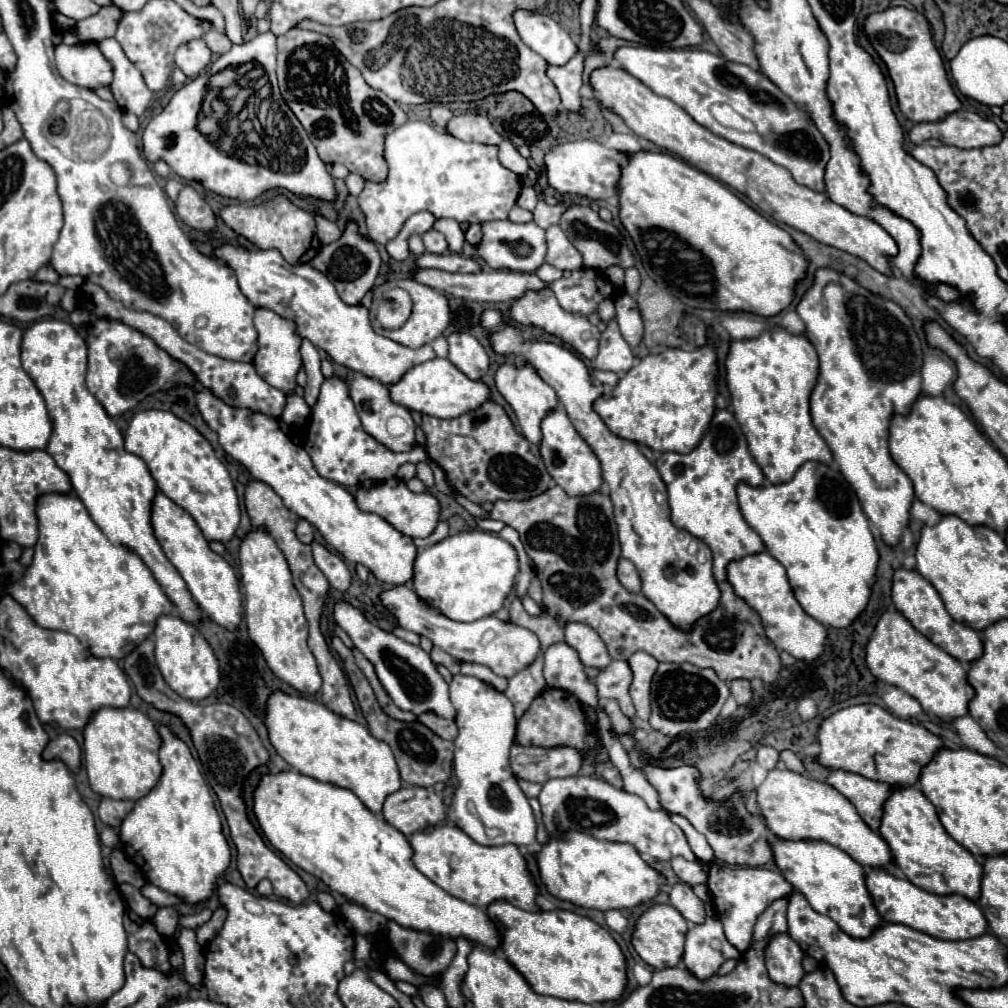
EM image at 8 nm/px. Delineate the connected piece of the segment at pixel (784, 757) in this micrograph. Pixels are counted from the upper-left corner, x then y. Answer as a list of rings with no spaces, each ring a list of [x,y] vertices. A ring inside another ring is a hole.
[[[782,751],[780,753],[780,763],[784,763],[790,771],[796,771],[796,773],[806,773],[800,759],[794,755],[794,751]]]

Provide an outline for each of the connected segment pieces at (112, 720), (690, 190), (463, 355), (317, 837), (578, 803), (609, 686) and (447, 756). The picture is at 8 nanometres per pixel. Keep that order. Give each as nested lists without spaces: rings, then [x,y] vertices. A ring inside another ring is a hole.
[[[102,707],[92,713],[84,735],[84,765],[94,793],[110,799],[136,801],[144,797],[162,773],[158,761],[160,737],[156,725],[138,709],[132,707]]]
[[[642,149],[626,155],[628,165],[622,167],[616,185],[620,199],[618,217],[634,241],[646,273],[658,287],[668,289],[682,303],[698,309],[750,311],[772,317],[790,305],[794,285],[804,277],[808,261],[784,229],[748,207],[724,183],[670,153]]]
[[[468,333],[448,335],[450,353],[448,359],[462,371],[468,379],[480,381],[488,371],[488,353],[484,347]]]
[[[298,771],[262,775],[252,793],[254,815],[274,849],[300,869],[322,879],[348,901],[394,919],[402,927],[434,931],[446,937],[466,937],[488,947],[498,947],[500,937],[488,915],[446,893],[412,863],[408,839],[372,813],[350,789],[318,781]]]
[[[566,777],[566,779],[550,779],[542,785],[538,795],[544,825],[550,835],[556,835],[554,815],[558,815],[558,825],[562,829],[574,829],[594,835],[596,839],[630,843],[638,853],[652,855],[660,861],[670,861],[672,857],[684,857],[688,861],[696,860],[692,853],[686,835],[678,825],[670,821],[664,811],[652,811],[638,795],[630,795],[626,791],[614,789],[606,781],[594,777]]]
[[[612,661],[604,671],[600,671],[594,679],[600,699],[618,699],[620,709],[626,717],[634,717],[634,705],[628,695],[628,687],[632,683],[632,671],[626,661]]]
[[[334,637],[332,639],[332,647],[336,649],[336,653],[340,655],[342,663],[344,663],[344,671],[348,673],[348,679],[350,679],[350,685],[356,693],[356,699],[360,703],[360,709],[368,721],[368,729],[370,733],[388,743],[392,753],[394,753],[394,759],[398,763],[398,769],[400,769],[400,777],[404,783],[408,785],[416,785],[416,787],[432,787],[434,783],[438,781],[446,781],[450,777],[450,771],[452,771],[452,755],[454,755],[454,743],[452,741],[446,741],[442,737],[438,737],[436,733],[432,733],[426,725],[422,725],[420,721],[412,721],[412,723],[402,723],[402,721],[396,721],[396,719],[390,719],[378,705],[376,697],[374,697],[374,691],[368,683],[368,679],[364,677],[364,673],[358,669],[358,665],[354,663],[354,655],[352,651],[338,639]]]

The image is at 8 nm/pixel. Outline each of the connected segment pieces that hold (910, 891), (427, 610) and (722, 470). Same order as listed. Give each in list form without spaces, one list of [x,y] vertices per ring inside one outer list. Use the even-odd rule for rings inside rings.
[[[874,867],[870,869],[870,873],[866,873],[866,887],[870,891],[876,911],[886,923],[902,923],[932,937],[952,941],[972,939],[986,931],[986,919],[980,907],[962,895],[934,895],[926,889],[912,885],[908,879],[894,877],[880,867]]]
[[[394,585],[382,591],[380,601],[392,615],[396,615],[398,625],[402,629],[428,637],[436,647],[450,653],[460,663],[466,661],[466,663],[488,665],[496,675],[502,675],[508,679],[516,675],[520,669],[528,667],[536,659],[536,653],[540,649],[540,641],[532,631],[508,621],[500,621],[492,615],[472,623],[458,623],[458,621],[446,619],[440,611],[434,611],[428,603],[420,601],[408,585]]]
[[[716,409],[710,421],[710,429],[694,451],[686,455],[662,453],[654,465],[666,483],[672,523],[678,529],[684,529],[702,539],[710,547],[716,581],[726,579],[726,565],[730,561],[764,551],[760,535],[744,521],[736,499],[736,485],[740,481],[756,487],[758,483],[764,483],[764,473],[750,455],[746,437],[742,435],[736,417],[730,411]]]

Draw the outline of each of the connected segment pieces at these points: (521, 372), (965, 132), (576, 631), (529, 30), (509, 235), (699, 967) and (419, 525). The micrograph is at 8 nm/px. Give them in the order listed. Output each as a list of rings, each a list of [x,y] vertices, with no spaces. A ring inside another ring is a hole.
[[[514,363],[500,365],[500,369],[496,371],[496,389],[500,391],[500,395],[512,407],[521,435],[528,439],[530,443],[538,445],[540,439],[542,439],[542,433],[540,433],[542,415],[546,415],[548,411],[558,407],[558,397],[554,393],[554,389],[536,373],[536,369],[530,363],[526,363],[524,367],[516,367]]]
[[[960,109],[938,123],[918,123],[910,131],[910,141],[916,145],[928,139],[938,139],[946,145],[954,145],[960,149],[998,145],[1002,137],[1004,133],[998,129],[996,123],[966,109]]]
[[[566,623],[564,633],[566,633],[566,643],[578,651],[578,657],[584,665],[604,669],[612,661],[606,651],[606,645],[592,627],[582,623]]]
[[[528,9],[514,11],[514,23],[520,39],[542,55],[550,65],[562,65],[570,61],[578,47],[572,41],[570,33],[558,25],[550,15],[538,15]]]
[[[494,221],[482,225],[482,243],[476,247],[478,257],[484,259],[492,269],[510,269],[510,271],[522,271],[522,273],[534,273],[542,263],[546,255],[546,239],[544,229],[540,229],[534,221],[532,223],[510,223],[506,221]]]
[[[706,917],[704,923],[688,929],[682,963],[698,981],[710,979],[718,967],[732,957],[738,959],[740,953],[730,947],[718,917]]]
[[[398,477],[376,483],[370,489],[358,487],[356,505],[360,507],[360,511],[380,515],[394,529],[398,529],[400,533],[404,533],[408,537],[428,537],[434,531],[434,527],[438,523],[438,517],[440,517],[440,505],[438,505],[436,497],[432,497],[430,493],[412,493],[406,487],[406,483],[402,479],[398,479]]]

